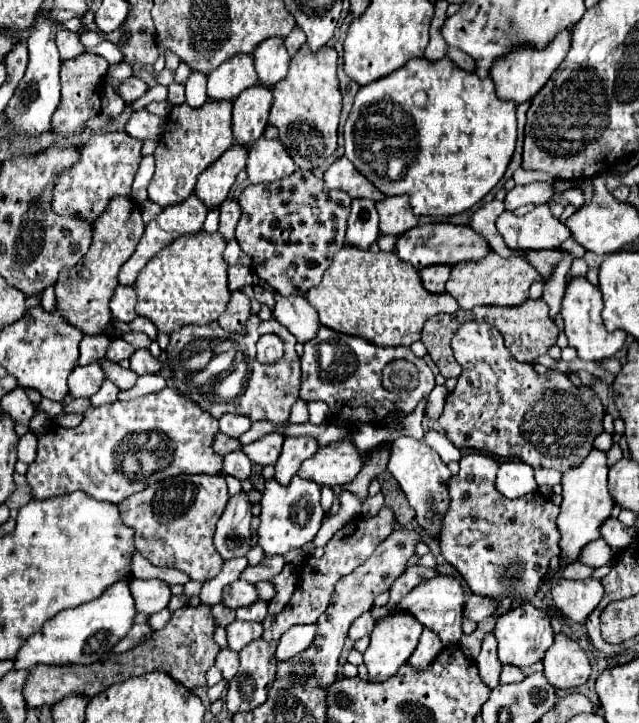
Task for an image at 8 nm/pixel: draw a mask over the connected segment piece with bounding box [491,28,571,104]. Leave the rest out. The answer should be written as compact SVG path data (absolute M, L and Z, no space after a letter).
M571 28L561 30L545 48L521 46L521 48L513 48L513 52L497 58L491 68L497 96L501 96L503 100L513 100L515 104L531 100L533 94L539 92L541 86L549 80L549 76L555 72L555 68L565 60L569 48L571 48Z

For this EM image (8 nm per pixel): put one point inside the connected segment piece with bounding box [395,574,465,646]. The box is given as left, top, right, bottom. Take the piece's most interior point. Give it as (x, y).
(438, 603)

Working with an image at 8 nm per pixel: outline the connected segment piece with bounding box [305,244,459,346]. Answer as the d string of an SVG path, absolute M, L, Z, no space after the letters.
M345 244L335 256L319 286L311 288L305 298L319 312L319 322L337 332L361 336L379 346L411 346L421 338L421 328L429 316L441 312L457 312L459 304L449 292L429 294L419 278L419 272L395 256L395 252L371 252Z

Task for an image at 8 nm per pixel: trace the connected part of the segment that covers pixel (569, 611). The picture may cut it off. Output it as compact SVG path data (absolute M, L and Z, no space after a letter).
M595 578L585 580L557 580L551 588L553 602L565 618L583 624L603 598L603 586Z

